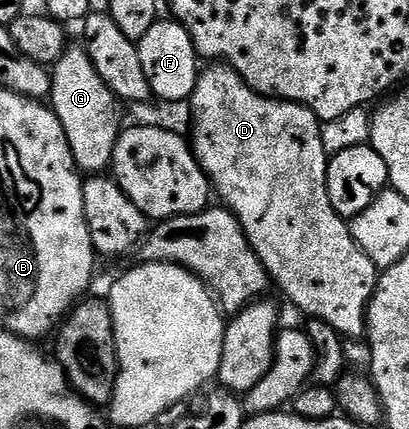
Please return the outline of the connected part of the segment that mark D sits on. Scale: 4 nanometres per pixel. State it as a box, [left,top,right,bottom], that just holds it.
[190,65,378,339]

